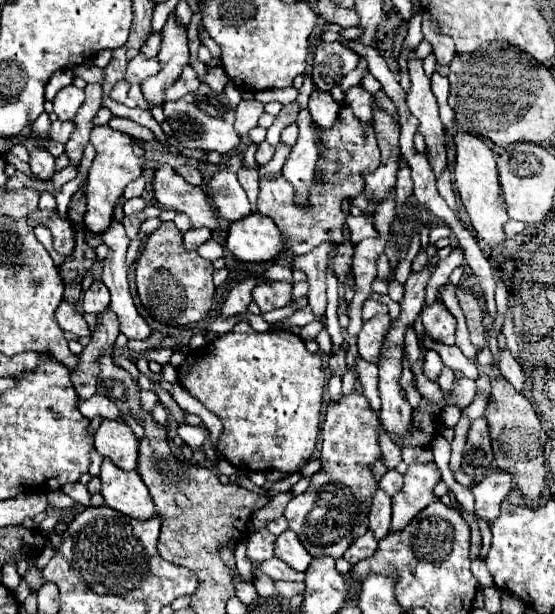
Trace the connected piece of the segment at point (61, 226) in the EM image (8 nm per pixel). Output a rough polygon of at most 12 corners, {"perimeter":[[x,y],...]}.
{"perimeter":[[36,210],[30,224],[44,222],[60,254],[72,254],[72,224],[58,214]]}

